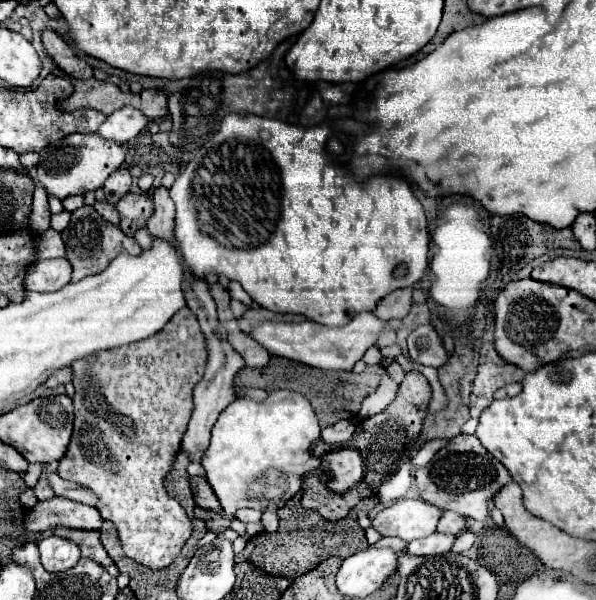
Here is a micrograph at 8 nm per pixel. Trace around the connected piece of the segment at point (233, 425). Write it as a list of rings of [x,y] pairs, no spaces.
[[[279,389],[261,403],[237,397],[219,415],[209,447],[201,457],[205,479],[215,491],[223,513],[233,517],[241,507],[257,511],[281,509],[301,489],[305,473],[315,467],[311,465],[311,445],[319,435],[317,417],[301,393]]]

